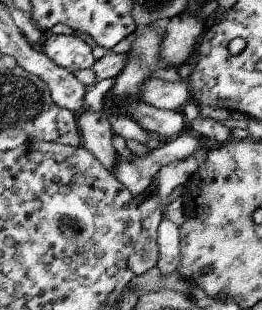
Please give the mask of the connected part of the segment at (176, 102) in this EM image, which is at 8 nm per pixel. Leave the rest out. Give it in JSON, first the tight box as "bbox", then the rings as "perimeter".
{"bbox":[139,78,192,110],"perimeter":[[[159,78],[145,80],[139,90],[140,99],[160,110],[176,110],[192,101],[187,80],[180,79],[177,83]]]}

